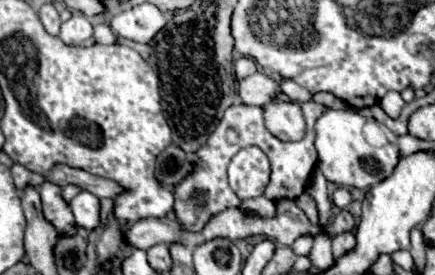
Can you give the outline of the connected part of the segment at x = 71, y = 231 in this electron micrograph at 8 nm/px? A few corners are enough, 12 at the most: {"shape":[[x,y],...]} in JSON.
{"shape":[[40,188],[44,218],[60,236],[74,236],[76,222],[62,188]]}

